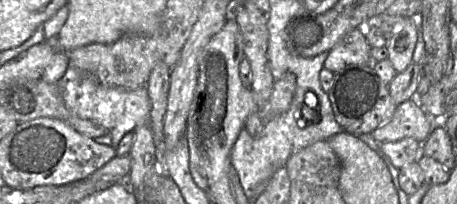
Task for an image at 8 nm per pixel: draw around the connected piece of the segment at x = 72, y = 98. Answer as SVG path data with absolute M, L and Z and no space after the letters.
M70 66L59 80L58 85L65 105L73 115L99 123L108 129L115 151L126 133L134 132L137 127L149 124L151 102L147 86L136 90L102 86L91 79L86 79L81 72Z

